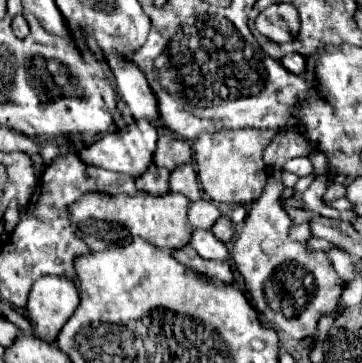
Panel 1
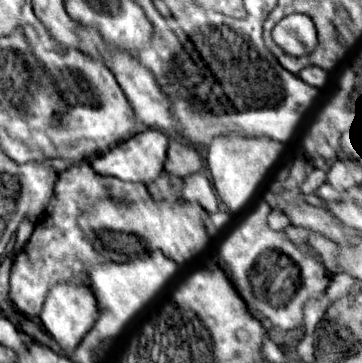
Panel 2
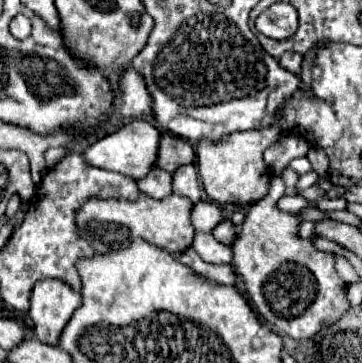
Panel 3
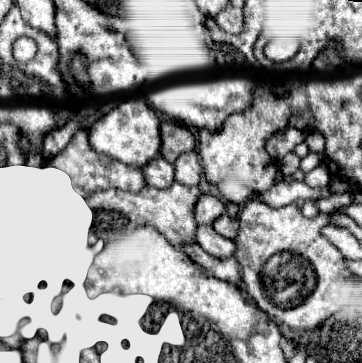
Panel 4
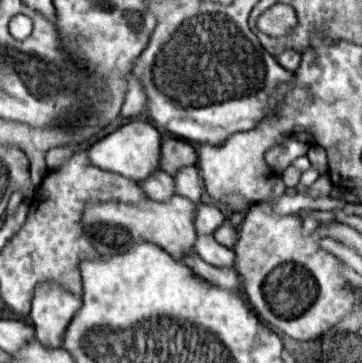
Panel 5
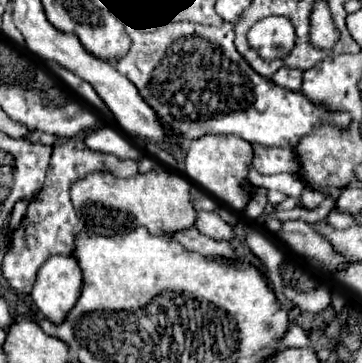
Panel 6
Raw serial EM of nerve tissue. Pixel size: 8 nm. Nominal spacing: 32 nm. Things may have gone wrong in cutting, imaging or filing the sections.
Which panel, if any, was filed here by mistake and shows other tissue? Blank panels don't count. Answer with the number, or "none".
none

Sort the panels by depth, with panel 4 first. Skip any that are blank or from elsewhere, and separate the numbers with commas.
4, 5, 3, 1, 2, 6

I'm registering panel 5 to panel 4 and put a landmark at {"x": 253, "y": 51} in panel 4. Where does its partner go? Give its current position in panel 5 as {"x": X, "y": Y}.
{"x": 248, "y": 21}

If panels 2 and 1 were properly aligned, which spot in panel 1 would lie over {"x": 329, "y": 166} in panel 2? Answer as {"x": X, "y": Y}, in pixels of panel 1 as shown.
{"x": 349, "y": 180}

